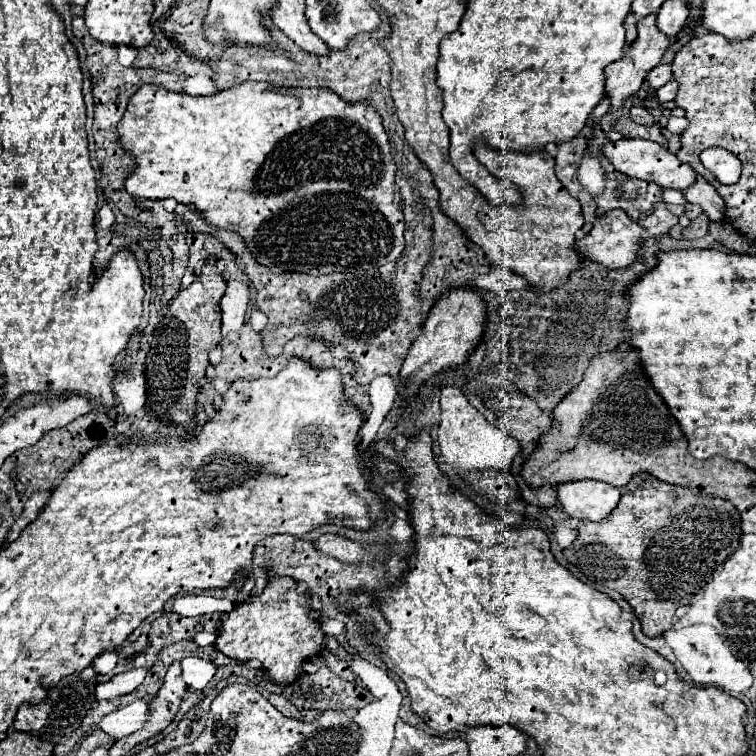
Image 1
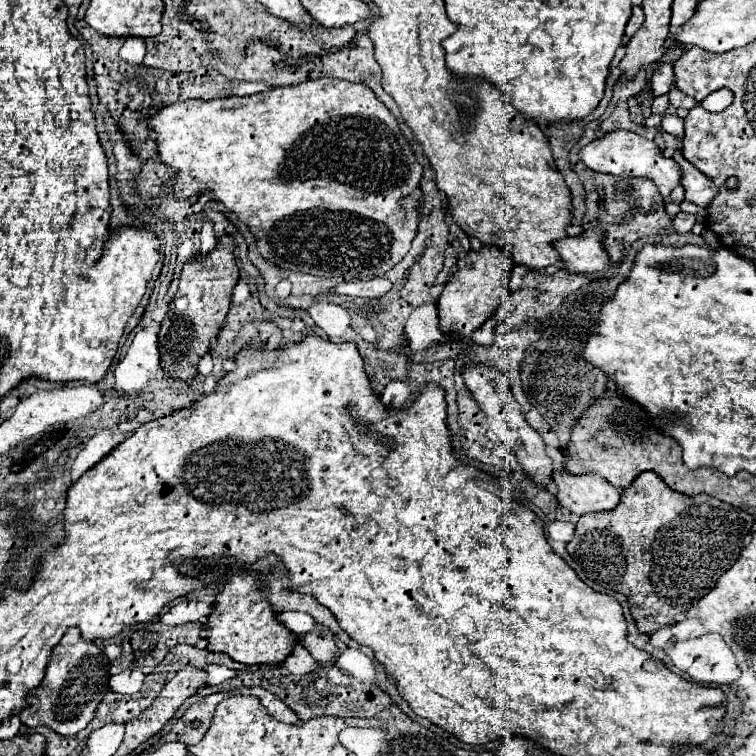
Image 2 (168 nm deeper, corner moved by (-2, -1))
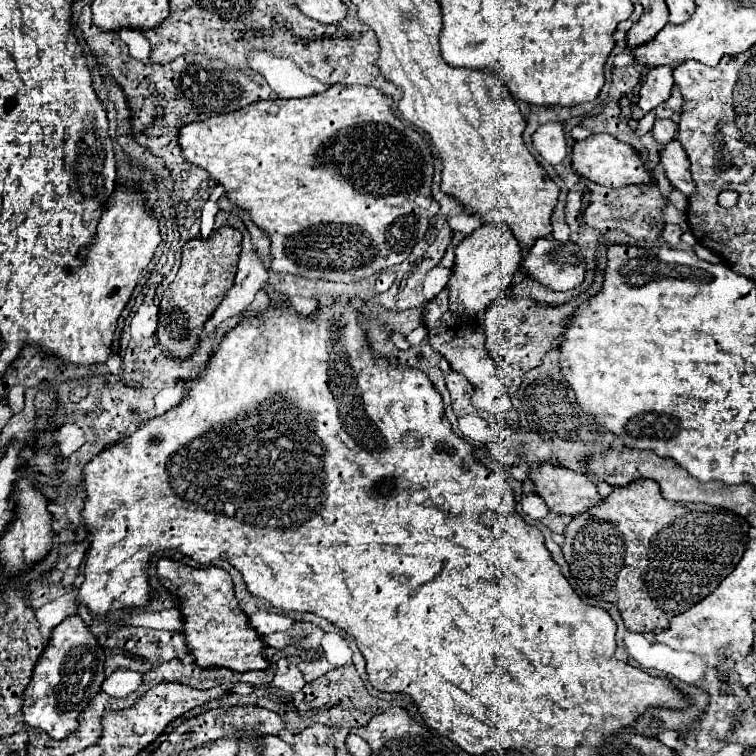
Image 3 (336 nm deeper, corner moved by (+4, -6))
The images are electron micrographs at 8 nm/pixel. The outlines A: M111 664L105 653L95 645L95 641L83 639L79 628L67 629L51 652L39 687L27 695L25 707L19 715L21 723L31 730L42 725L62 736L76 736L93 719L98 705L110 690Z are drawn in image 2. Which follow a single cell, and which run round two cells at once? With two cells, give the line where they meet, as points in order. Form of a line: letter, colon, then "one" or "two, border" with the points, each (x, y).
A: one

